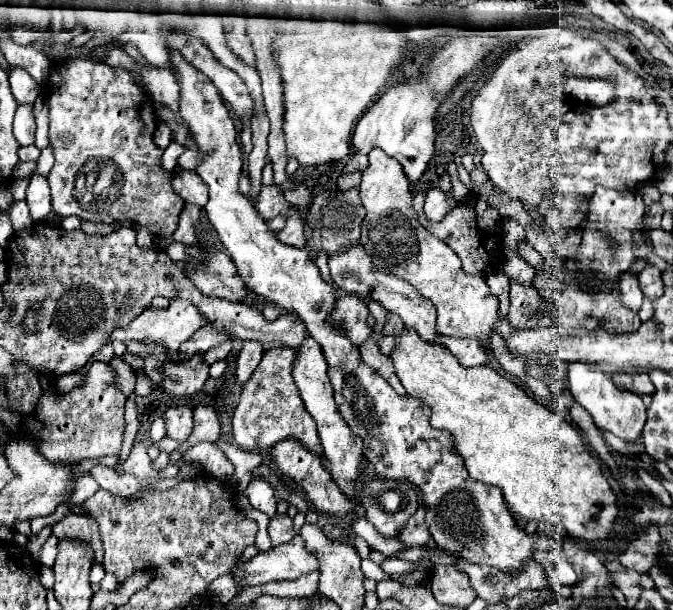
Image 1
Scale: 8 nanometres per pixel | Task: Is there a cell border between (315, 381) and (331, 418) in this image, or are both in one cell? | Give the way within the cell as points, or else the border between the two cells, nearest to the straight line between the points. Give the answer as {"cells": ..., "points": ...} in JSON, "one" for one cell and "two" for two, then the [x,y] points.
{"cells":"one","points":[[317,401]]}

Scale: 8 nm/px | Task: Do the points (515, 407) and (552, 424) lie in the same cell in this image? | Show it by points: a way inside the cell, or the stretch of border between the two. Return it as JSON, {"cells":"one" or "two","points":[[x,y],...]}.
{"cells":"one","points":[[533,426]]}

